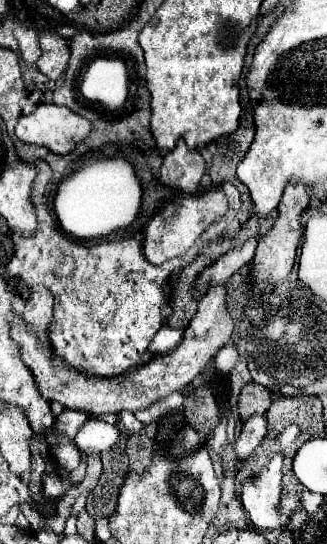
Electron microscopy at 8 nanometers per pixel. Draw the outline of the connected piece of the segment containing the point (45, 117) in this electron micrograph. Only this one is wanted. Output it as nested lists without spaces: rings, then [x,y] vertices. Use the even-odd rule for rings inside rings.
[[[38,104],[36,110],[28,116],[22,116],[16,124],[16,136],[26,144],[38,144],[48,148],[54,154],[68,154],[90,134],[90,122],[66,106],[56,104]]]

